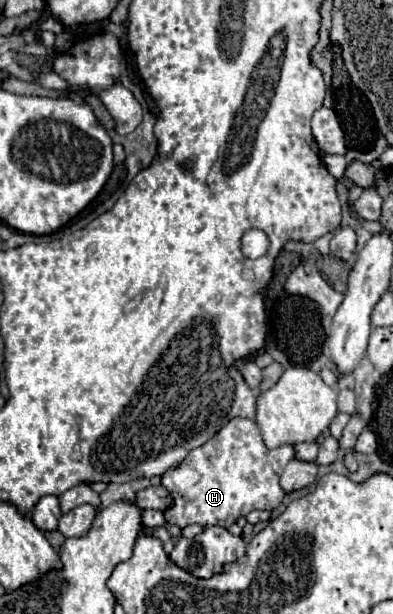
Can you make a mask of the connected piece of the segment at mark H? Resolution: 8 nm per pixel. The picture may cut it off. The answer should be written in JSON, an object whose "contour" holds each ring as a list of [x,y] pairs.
{"contour":[[[232,418],[212,440],[194,448],[176,470],[162,476],[162,486],[168,488],[172,498],[174,498],[172,508],[164,510],[168,526],[178,524],[180,528],[184,528],[188,524],[202,524],[204,528],[208,528],[208,526],[230,528],[240,516],[246,516],[252,510],[278,508],[284,500],[284,490],[280,488],[278,480],[280,480],[288,460],[292,460],[292,458],[294,458],[294,448],[288,444],[274,448],[274,450],[268,450],[262,436],[260,436],[260,428],[254,420]]]}

